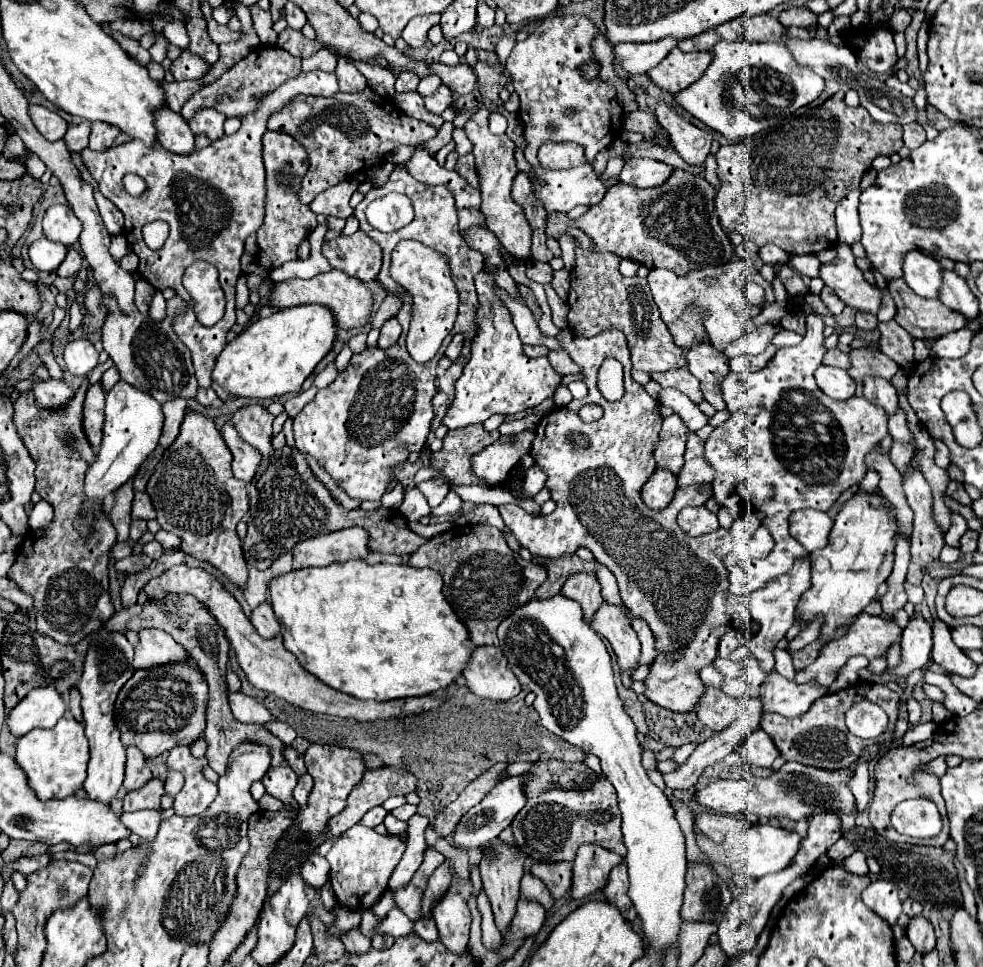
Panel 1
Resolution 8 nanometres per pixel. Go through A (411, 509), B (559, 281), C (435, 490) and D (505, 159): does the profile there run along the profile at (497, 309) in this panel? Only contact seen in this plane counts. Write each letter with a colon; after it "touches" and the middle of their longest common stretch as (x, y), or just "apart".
A: apart
B: apart
C: apart
D: touches (499, 240)

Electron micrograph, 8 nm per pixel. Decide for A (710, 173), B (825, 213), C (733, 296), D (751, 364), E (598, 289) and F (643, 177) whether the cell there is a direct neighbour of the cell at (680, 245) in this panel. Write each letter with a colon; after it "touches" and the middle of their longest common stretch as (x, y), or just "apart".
A: touches (709, 183)
B: touches (718, 216)
C: touches (693, 269)
D: apart
E: touches (609, 252)
F: touches (646, 187)

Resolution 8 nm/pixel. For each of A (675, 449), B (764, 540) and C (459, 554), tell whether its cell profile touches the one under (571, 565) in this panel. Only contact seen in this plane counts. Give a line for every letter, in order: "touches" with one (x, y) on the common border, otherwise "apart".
A: apart
B: apart
C: touches (540, 584)

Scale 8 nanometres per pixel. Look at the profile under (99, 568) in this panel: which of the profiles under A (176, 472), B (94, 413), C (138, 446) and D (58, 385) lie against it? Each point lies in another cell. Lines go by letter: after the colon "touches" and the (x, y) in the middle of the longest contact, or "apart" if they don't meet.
A: apart
B: touches (83, 423)
C: touches (83, 503)
D: touches (51, 407)

